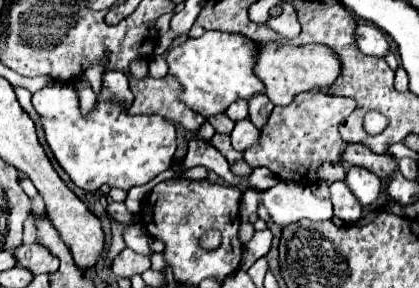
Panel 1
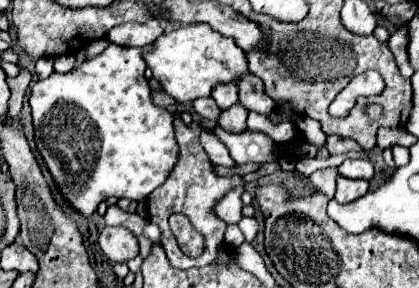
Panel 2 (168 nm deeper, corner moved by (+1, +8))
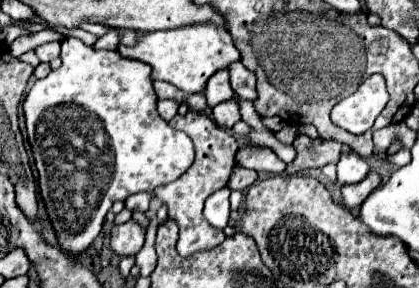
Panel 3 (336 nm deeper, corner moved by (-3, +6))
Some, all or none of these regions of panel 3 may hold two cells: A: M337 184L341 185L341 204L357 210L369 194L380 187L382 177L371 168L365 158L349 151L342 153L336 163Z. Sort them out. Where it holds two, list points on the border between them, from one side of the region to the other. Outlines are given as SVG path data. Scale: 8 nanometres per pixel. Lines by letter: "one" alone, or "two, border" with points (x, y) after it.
A: two, border (370, 170), (359, 181), (341, 185)

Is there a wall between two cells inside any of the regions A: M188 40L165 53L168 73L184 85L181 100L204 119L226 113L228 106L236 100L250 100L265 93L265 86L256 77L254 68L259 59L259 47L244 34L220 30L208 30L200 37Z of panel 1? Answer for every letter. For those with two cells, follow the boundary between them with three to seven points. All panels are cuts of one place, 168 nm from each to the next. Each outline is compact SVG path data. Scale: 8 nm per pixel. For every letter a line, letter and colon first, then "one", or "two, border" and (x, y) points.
A: one

